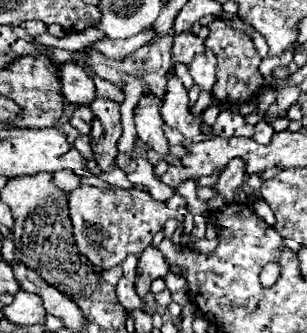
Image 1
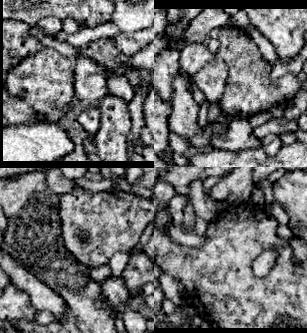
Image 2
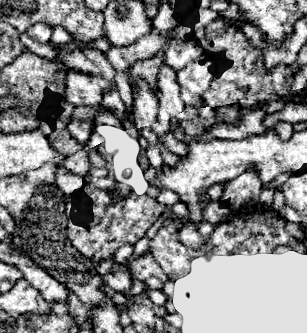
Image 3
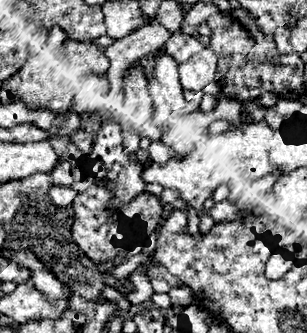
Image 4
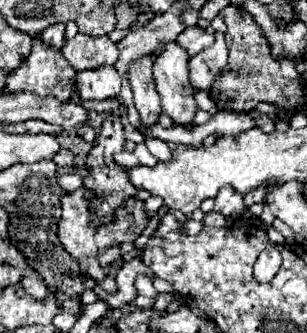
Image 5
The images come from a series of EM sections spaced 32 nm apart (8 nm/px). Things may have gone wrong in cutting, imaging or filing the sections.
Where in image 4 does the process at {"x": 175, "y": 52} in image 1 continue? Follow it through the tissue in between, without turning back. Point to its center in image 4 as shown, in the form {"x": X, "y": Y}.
{"x": 180, "y": 46}

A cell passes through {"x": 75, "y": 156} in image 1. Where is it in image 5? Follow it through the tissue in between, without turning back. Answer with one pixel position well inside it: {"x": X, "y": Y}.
{"x": 65, "y": 159}

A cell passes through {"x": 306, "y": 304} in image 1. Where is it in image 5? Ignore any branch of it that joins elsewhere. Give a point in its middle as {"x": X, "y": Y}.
{"x": 215, "y": 270}

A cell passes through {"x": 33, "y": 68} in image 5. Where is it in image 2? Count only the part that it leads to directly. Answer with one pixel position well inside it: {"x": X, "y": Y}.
{"x": 43, "y": 79}

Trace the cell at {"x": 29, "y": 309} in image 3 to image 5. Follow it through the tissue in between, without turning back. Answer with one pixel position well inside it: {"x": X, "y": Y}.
{"x": 15, "y": 308}

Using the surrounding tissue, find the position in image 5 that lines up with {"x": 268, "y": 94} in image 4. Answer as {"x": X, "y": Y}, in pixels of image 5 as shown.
{"x": 262, "y": 102}

